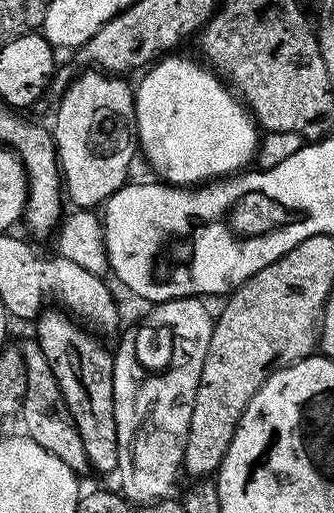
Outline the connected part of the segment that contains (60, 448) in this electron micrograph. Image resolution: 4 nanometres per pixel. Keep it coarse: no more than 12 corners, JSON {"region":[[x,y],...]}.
{"region":[[36,340],[21,343],[25,437],[91,473],[76,420]]}

